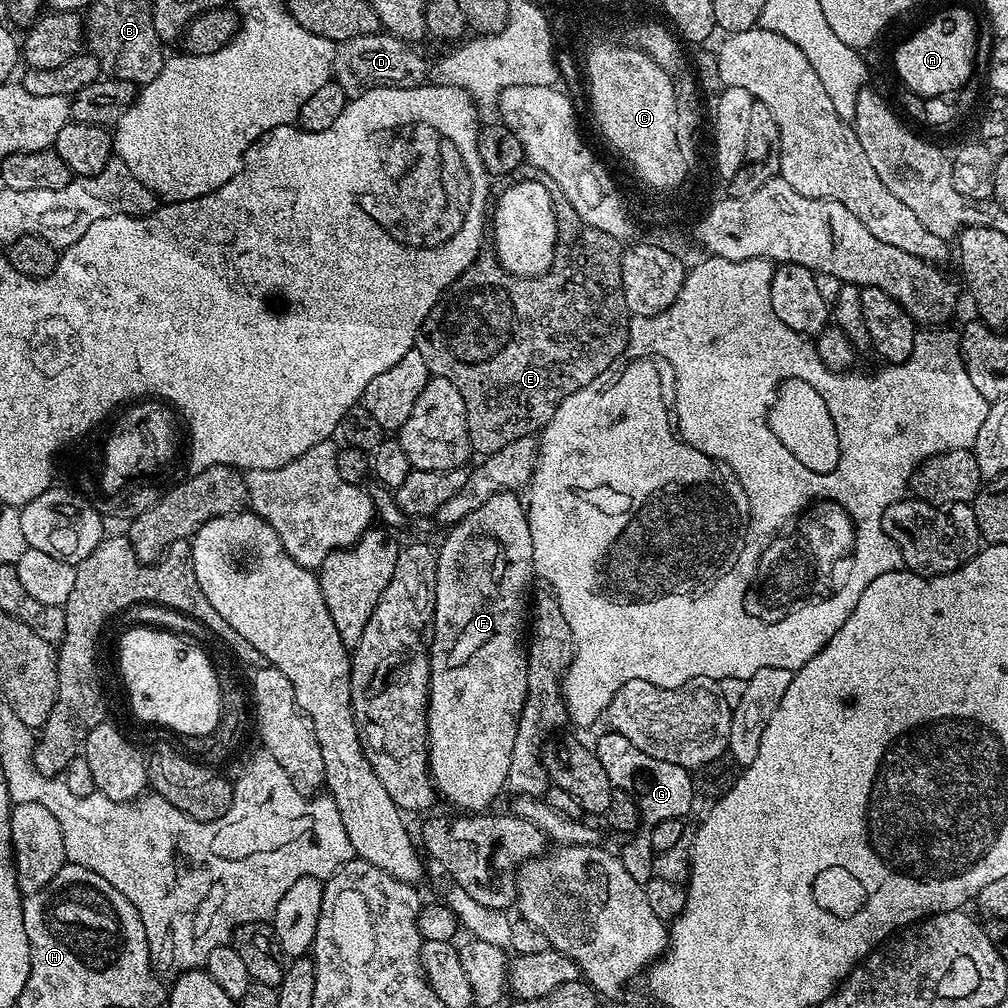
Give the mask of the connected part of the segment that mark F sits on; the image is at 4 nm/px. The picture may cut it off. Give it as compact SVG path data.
M499 492L478 510L470 510L462 522L451 525L447 529L448 537L444 545L439 545L436 554L436 609L432 615L430 633L430 686L428 687L428 771L432 773L432 783L441 797L444 796L453 804L453 809L464 814L480 814L496 800L496 795L505 791L510 770L510 750L514 750L516 726L520 722L520 711L524 709L524 699L528 696L528 654L526 651L526 604L528 587L534 581L534 546L530 542L530 526L523 499L519 500L516 492Z

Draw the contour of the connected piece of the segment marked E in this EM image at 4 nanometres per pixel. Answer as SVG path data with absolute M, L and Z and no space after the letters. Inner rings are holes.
M602 230L580 232L580 240L584 240L584 248L556 248L556 252L564 252L564 260L572 260L572 264L552 264L549 271L545 273L548 280L544 280L544 288L548 288L548 292L536 292L532 284L516 284L516 280L511 277L512 274L504 271L503 266L497 260L495 251L481 251L476 261L470 265L472 272L466 269L468 276L462 274L464 284L454 281L445 290L442 299L432 307L430 314L424 320L424 325L420 327L414 350L422 354L422 359L426 361L426 366L432 376L441 376L446 378L446 382L454 382L454 386L458 386L458 394L462 394L462 402L466 402L468 411L468 437L472 443L472 451L481 457L502 450L502 446L510 446L510 442L518 438L539 433L552 421L561 400L574 394L579 388L584 388L591 380L598 378L601 372L612 364L612 361L624 355L624 347L628 345L630 323L626 294L622 290L622 254L625 245L615 240L610 234L602 234Z

